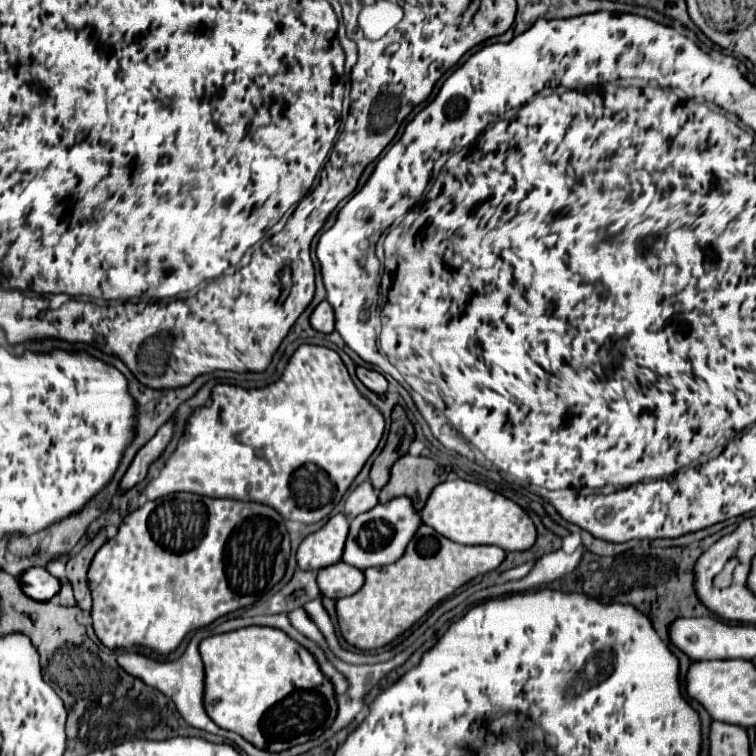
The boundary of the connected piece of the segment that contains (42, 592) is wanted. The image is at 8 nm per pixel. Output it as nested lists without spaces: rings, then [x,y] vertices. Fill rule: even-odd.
[[[28,569],[20,579],[22,591],[36,601],[50,601],[60,591],[60,581],[46,569]]]

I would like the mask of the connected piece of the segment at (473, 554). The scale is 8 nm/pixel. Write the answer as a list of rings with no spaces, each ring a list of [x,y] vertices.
[[[422,525],[408,545],[406,553],[396,563],[366,569],[364,587],[358,593],[336,603],[342,637],[364,651],[384,647],[404,631],[408,631],[432,607],[450,597],[464,583],[472,581],[478,575],[496,571],[504,559],[506,553],[500,547],[460,545],[442,537],[428,525]]]

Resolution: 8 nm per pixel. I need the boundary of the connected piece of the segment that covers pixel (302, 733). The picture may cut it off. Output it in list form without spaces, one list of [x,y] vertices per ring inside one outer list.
[[[242,627],[238,631],[212,635],[200,643],[200,655],[206,669],[206,713],[222,729],[242,735],[246,741],[258,745],[260,749],[284,751],[310,739],[318,739],[332,727],[334,717],[338,715],[334,685],[320,671],[316,657],[292,637],[286,637],[286,633],[280,629]]]

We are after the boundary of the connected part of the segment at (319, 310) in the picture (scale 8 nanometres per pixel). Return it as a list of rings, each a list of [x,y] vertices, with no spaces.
[[[322,301],[310,315],[310,325],[316,329],[316,331],[322,331],[322,333],[330,333],[334,331],[334,311],[330,307],[328,301]]]

